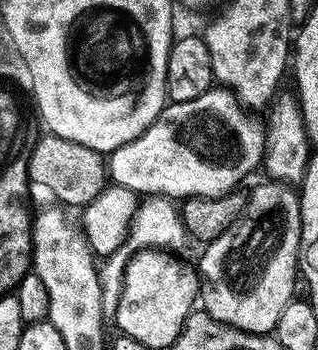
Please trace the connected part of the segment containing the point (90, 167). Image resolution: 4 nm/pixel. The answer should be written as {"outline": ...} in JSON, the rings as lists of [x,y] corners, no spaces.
{"outline":[[[46,132],[43,135],[35,144],[34,151],[28,154],[31,183],[35,187],[43,186],[54,197],[51,199],[57,200],[66,208],[84,208],[92,200],[96,200],[96,196],[100,196],[100,192],[108,184],[108,166],[103,155],[92,148],[84,148],[84,144],[64,140],[55,134]]]}

